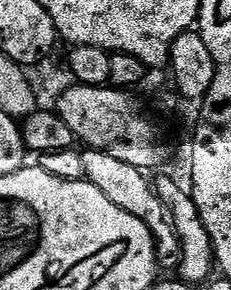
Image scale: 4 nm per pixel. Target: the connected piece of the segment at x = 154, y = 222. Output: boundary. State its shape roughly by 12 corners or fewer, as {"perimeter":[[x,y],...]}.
{"perimeter":[[98,149],[81,153],[84,180],[142,218],[157,264],[176,270],[181,244],[154,182]]}

